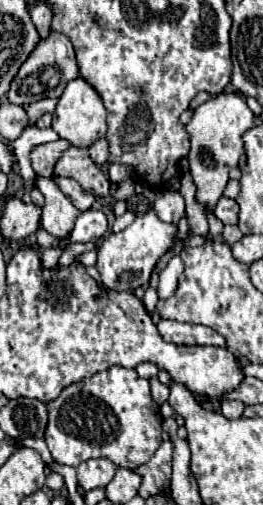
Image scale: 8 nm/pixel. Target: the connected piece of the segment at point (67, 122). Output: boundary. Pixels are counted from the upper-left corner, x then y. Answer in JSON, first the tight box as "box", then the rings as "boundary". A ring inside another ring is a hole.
{"box":[53,76,107,146],"boundary":[[[79,76],[65,86],[65,90],[57,102],[57,110],[53,112],[53,130],[63,140],[69,140],[73,146],[91,146],[95,140],[105,136],[107,110],[103,106],[101,96],[97,94],[97,90],[85,78]]]}

